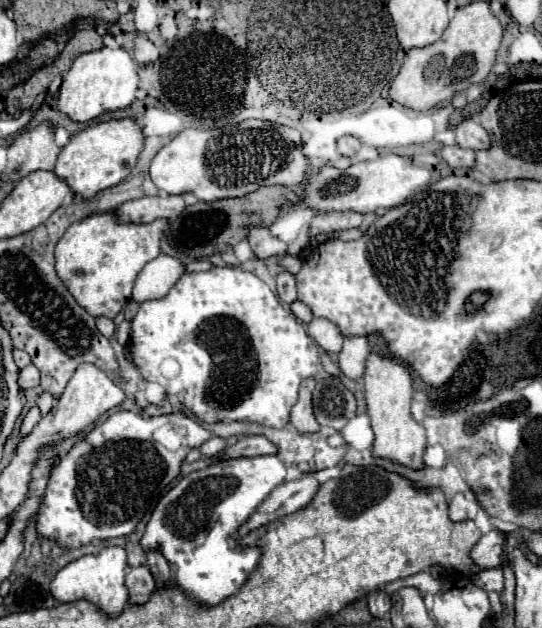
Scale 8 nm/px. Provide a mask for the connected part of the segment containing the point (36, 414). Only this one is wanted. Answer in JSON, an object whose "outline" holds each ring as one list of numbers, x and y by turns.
{"outline":[[32,407,28,413,26,413,26,417,24,417,24,421,22,421,22,427,20,427,20,433,22,433,22,437,24,435,28,435,30,431,32,431,32,427,40,421,40,411,38,411,38,407]]}

